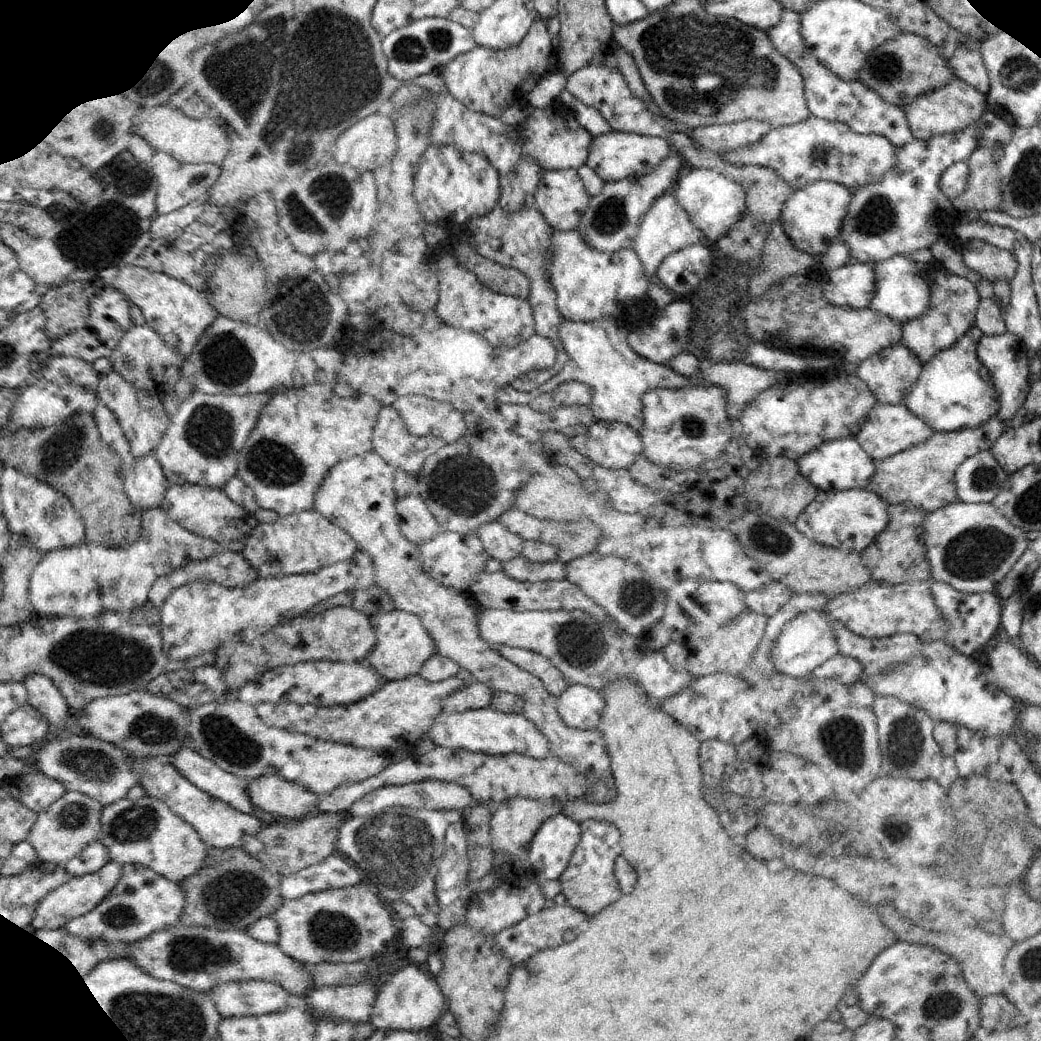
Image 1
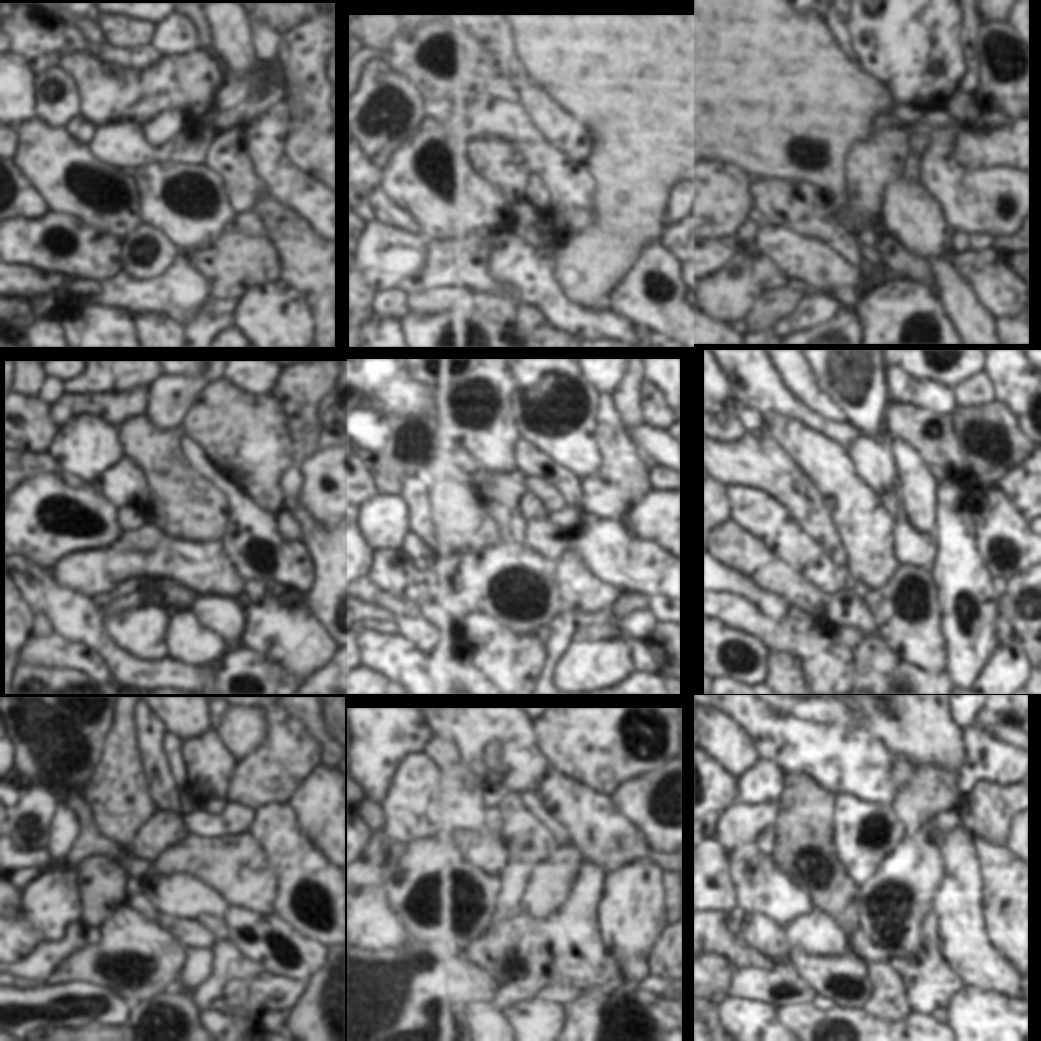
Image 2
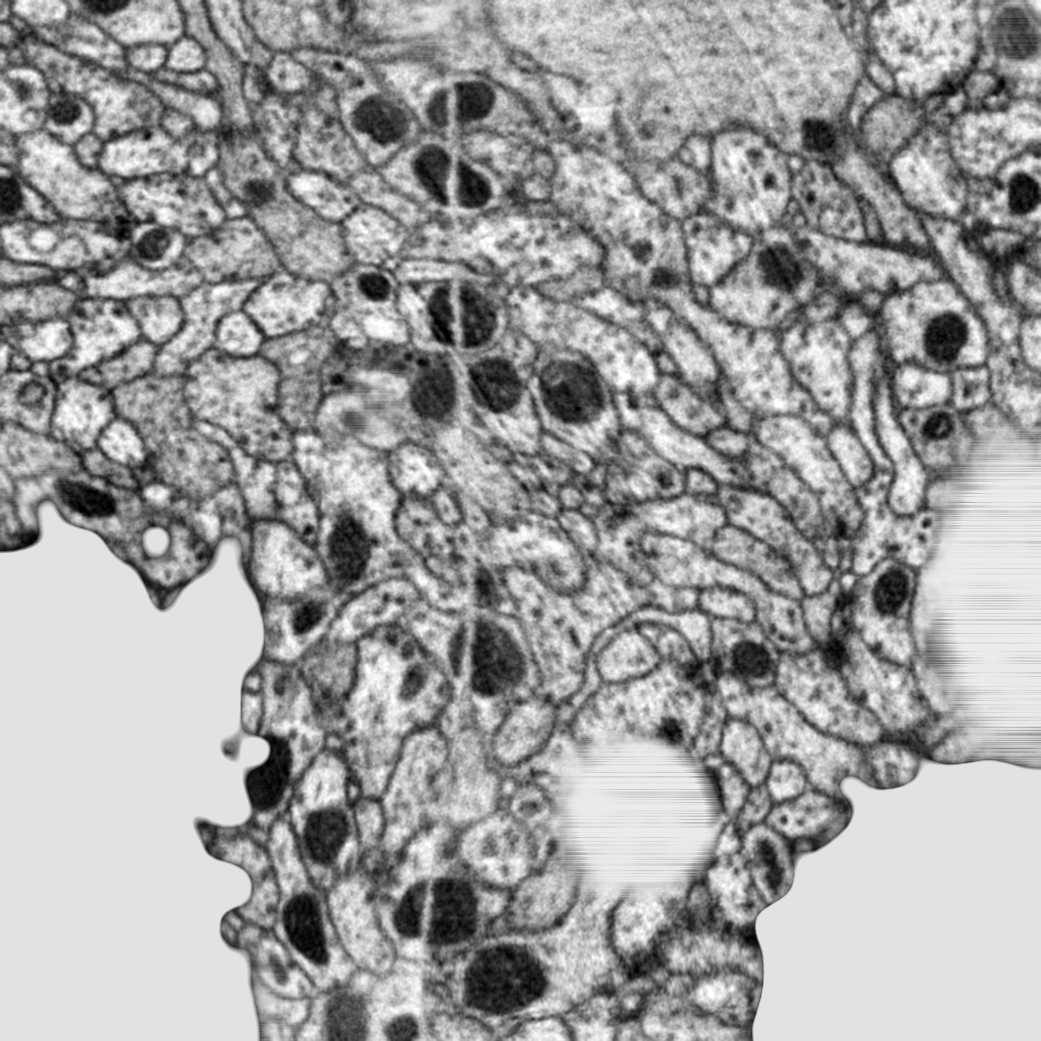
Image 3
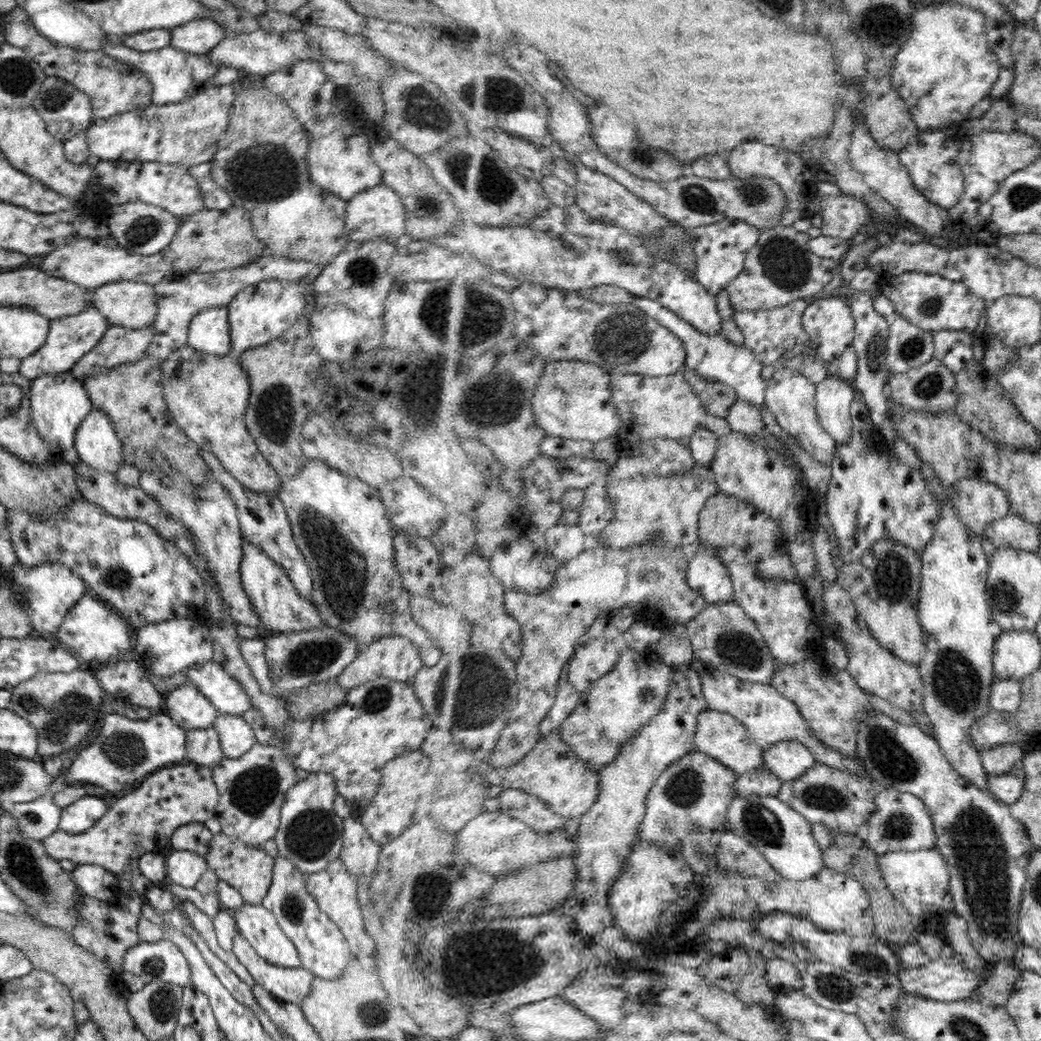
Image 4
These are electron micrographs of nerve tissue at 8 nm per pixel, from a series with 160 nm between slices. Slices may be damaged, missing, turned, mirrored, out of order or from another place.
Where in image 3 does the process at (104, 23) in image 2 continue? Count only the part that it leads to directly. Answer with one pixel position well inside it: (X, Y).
(144, 58)

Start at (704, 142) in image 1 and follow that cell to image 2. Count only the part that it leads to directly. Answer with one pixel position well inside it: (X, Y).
(54, 651)

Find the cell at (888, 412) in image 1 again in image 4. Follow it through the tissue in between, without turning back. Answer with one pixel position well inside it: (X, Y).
(127, 303)

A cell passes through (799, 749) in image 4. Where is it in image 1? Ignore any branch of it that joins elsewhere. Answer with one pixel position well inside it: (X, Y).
(142, 484)

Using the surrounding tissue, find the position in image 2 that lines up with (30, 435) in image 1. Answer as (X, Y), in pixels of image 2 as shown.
(816, 899)

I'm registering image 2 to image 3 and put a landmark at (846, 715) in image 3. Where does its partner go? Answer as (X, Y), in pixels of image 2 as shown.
(840, 711)

